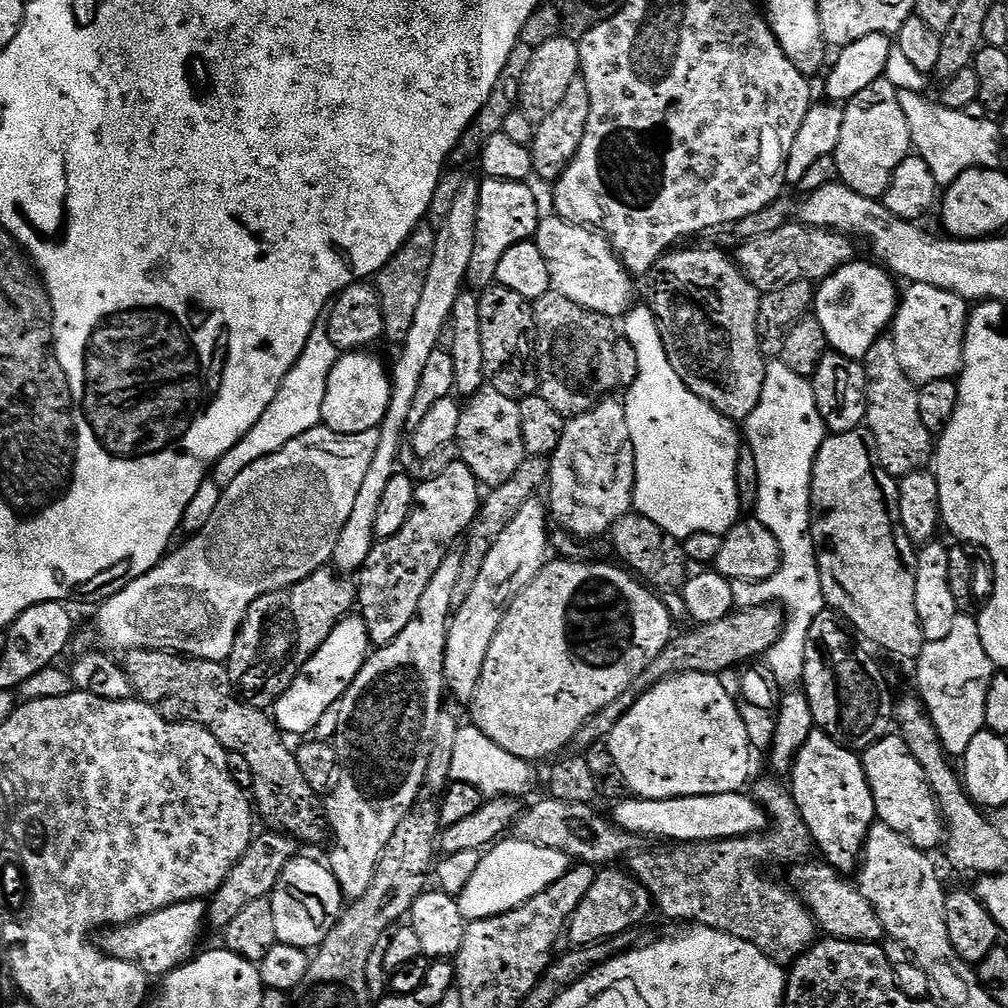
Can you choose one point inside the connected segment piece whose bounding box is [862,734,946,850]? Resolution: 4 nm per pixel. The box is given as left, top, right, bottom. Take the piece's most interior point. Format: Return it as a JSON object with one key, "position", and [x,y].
{"position":[903,800]}

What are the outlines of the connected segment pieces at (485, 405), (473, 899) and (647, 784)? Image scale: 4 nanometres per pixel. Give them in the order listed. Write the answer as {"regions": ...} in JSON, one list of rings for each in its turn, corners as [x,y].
{"regions":[[[[487,386],[479,388],[475,394],[463,401],[458,418],[458,434],[454,441],[458,459],[474,474],[474,478],[485,489],[502,486],[518,466],[528,456],[526,446],[522,446],[522,414],[517,401],[498,394],[498,390]]],[[[515,838],[501,839],[481,855],[478,868],[459,894],[465,921],[485,920],[514,911],[518,906],[530,902],[530,898],[542,894],[542,890],[554,886],[554,882],[558,882],[569,867],[570,858],[562,850],[534,846],[534,842],[522,842]]],[[[697,672],[671,676],[639,693],[606,741],[618,770],[622,770],[625,789],[642,800],[744,792],[744,783],[752,772],[754,749],[746,734],[746,722],[742,722],[740,704],[732,699],[733,693],[724,689],[719,675]]]]}

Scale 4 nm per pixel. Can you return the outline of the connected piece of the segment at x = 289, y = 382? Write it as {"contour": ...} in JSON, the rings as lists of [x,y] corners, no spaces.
{"contour":[[[317,326],[306,338],[306,346],[302,346],[302,354],[298,354],[298,362],[290,366],[290,374],[282,378],[282,386],[278,386],[278,394],[274,394],[274,402],[266,406],[262,418],[250,426],[250,430],[244,435],[237,444],[211,469],[211,479],[216,479],[217,489],[223,490],[246,470],[246,466],[254,466],[258,458],[266,458],[286,442],[294,442],[294,438],[307,436],[310,432],[315,432],[322,424],[322,401],[326,399],[326,382],[330,382],[330,370],[334,370],[338,359],[338,350],[334,342],[330,342],[330,334],[327,327]]]}

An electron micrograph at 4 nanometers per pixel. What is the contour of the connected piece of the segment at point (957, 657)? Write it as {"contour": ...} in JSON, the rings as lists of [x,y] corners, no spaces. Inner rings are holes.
{"contour":[[[958,614],[946,638],[927,642],[915,661],[918,695],[928,707],[930,718],[940,735],[940,741],[949,757],[963,757],[974,736],[985,731],[986,690],[994,675],[994,665],[982,646],[980,621],[972,614]]]}

